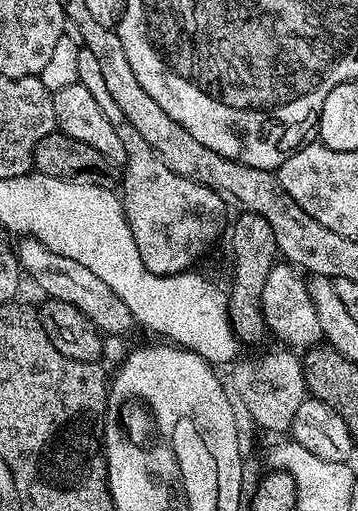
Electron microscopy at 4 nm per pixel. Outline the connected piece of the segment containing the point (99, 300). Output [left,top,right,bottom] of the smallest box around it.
[16,236,134,335]

